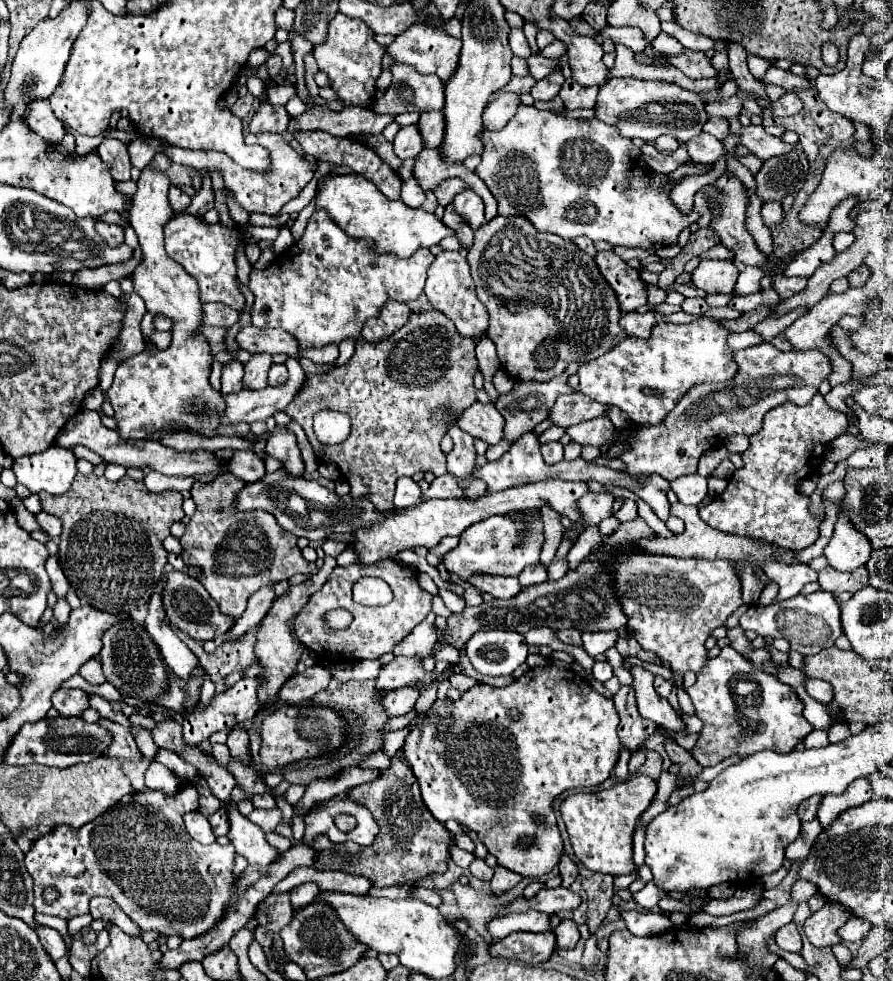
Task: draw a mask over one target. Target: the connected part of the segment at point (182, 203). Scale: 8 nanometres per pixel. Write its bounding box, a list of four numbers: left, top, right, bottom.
[169,185,191,211]

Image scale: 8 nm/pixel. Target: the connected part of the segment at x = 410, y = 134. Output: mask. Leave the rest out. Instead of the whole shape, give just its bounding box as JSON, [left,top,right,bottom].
[395,125,425,159]

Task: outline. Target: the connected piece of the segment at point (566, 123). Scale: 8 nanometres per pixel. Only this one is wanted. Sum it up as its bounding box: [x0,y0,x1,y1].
[475,103,699,249]

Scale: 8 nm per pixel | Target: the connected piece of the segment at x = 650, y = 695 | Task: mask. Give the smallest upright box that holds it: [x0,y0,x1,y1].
[629,665,683,733]

